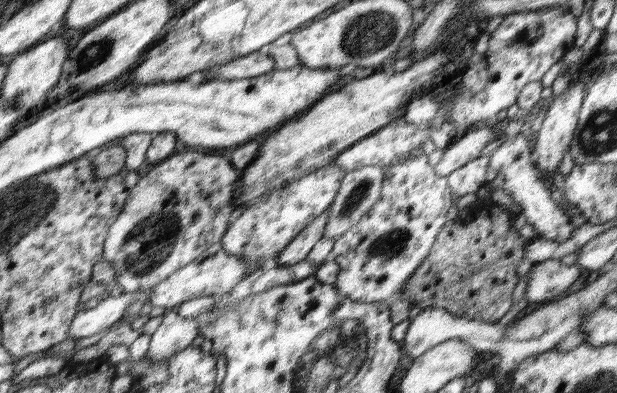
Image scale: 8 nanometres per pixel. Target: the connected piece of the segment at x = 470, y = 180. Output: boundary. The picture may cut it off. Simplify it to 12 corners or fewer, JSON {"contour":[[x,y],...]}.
{"contour":[[489,153],[480,155],[446,175],[449,187],[460,198],[477,192],[486,183]]}

